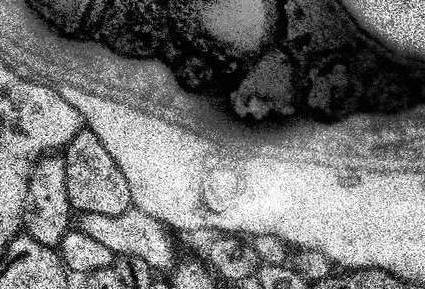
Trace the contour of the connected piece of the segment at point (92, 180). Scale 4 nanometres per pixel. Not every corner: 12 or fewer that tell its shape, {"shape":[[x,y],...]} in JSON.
{"shape":[[83,127],[61,154],[71,210],[124,215],[135,204],[108,147]]}

